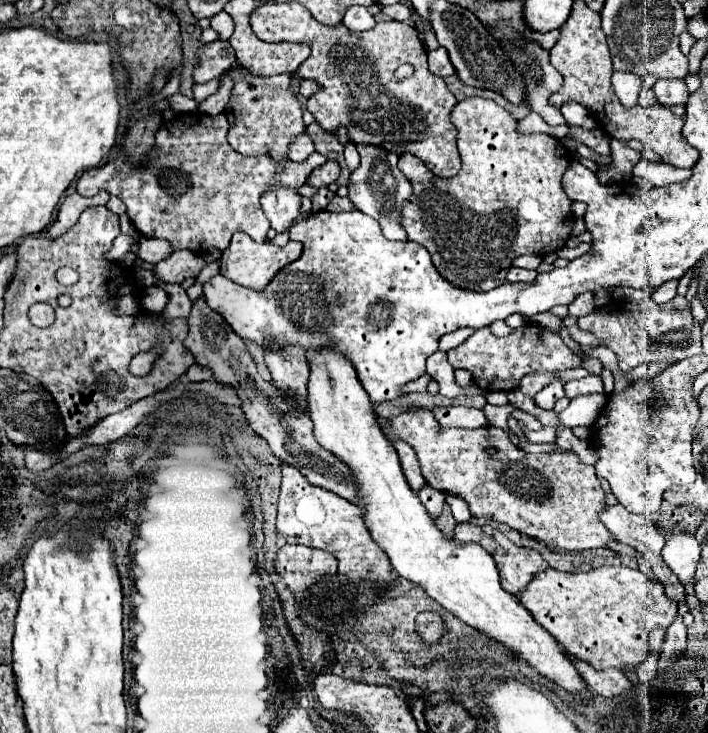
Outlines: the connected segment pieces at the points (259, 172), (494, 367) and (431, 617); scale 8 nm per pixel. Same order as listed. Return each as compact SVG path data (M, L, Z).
M201 111L193 113L179 113L171 121L161 121L155 133L153 151L149 151L145 165L131 165L127 153L119 151L115 159L105 163L103 167L87 169L77 181L77 193L83 197L93 197L99 191L107 191L109 195L119 197L127 205L127 213L131 223L141 235L167 239L175 251L189 249L193 253L205 255L207 249L219 247L221 251L229 245L231 235L235 231L247 233L253 241L263 243L267 241L267 217L259 203L259 197L265 188L275 182L276 173L284 171L284 187L299 188L306 183L311 172L327 161L325 155L313 153L305 161L295 163L291 160L282 160L276 163L269 155L259 157L245 157L231 149L227 143L227 129L225 129L225 115L205 115Z
M525 325L523 329L515 329L507 337L495 337L489 327L477 329L473 337L469 337L463 345L447 351L449 363L455 369L467 369L473 373L473 383L483 391L511 391L517 389L523 375L531 371L565 371L583 367L583 357L575 355L559 337L559 333L551 333L547 329L539 329L539 325Z
M423 611L417 615L415 619L415 631L421 635L421 639L427 645L435 645L439 643L439 639L445 635L447 625L443 623L443 619L437 613L431 611Z

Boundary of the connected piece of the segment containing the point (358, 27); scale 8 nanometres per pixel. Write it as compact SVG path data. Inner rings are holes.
M355 5L355 7L347 9L347 13L343 17L343 25L351 31L369 31L375 27L375 19L365 7Z

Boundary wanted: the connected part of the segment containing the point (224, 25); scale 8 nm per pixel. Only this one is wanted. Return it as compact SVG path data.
M223 11L211 19L211 27L219 33L219 39L229 39L233 35L233 21Z

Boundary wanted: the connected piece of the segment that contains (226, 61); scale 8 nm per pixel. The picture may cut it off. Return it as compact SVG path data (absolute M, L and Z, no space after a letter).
M213 41L203 45L197 51L197 65L193 69L195 83L207 83L211 79L219 79L223 71L229 71L235 63L235 51L231 49L229 41Z

